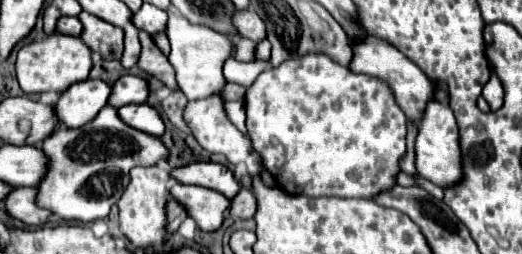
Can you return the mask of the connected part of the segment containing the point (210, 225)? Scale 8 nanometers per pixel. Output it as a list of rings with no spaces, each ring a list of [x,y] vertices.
[[[176,184],[170,188],[170,194],[176,202],[182,202],[182,206],[186,206],[188,216],[194,218],[196,226],[202,232],[218,230],[224,220],[224,212],[230,206],[230,202],[220,192],[200,186]]]

